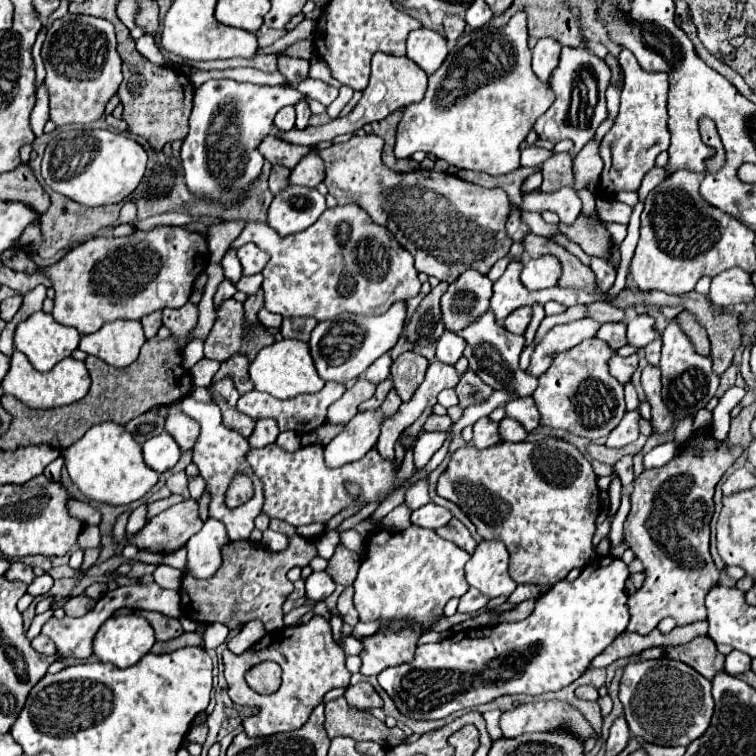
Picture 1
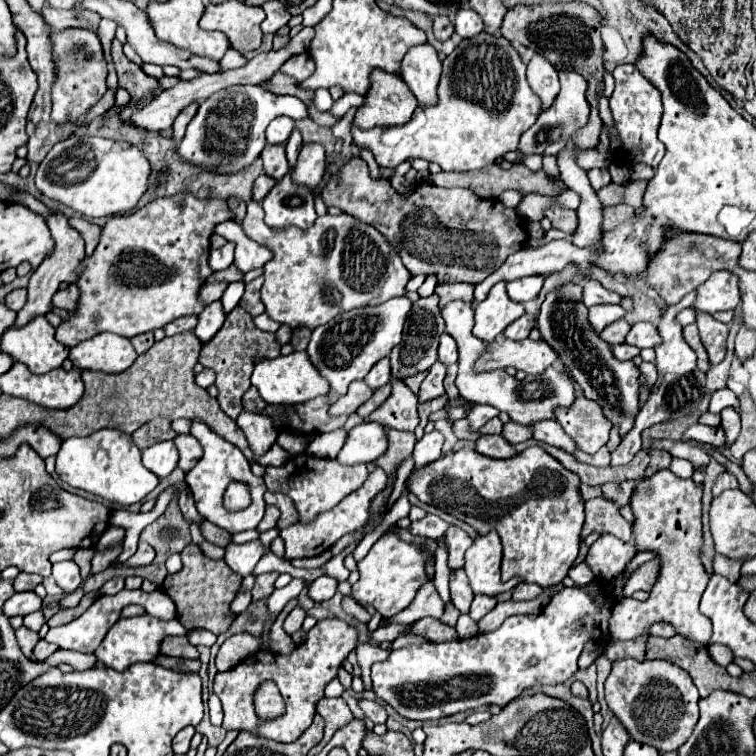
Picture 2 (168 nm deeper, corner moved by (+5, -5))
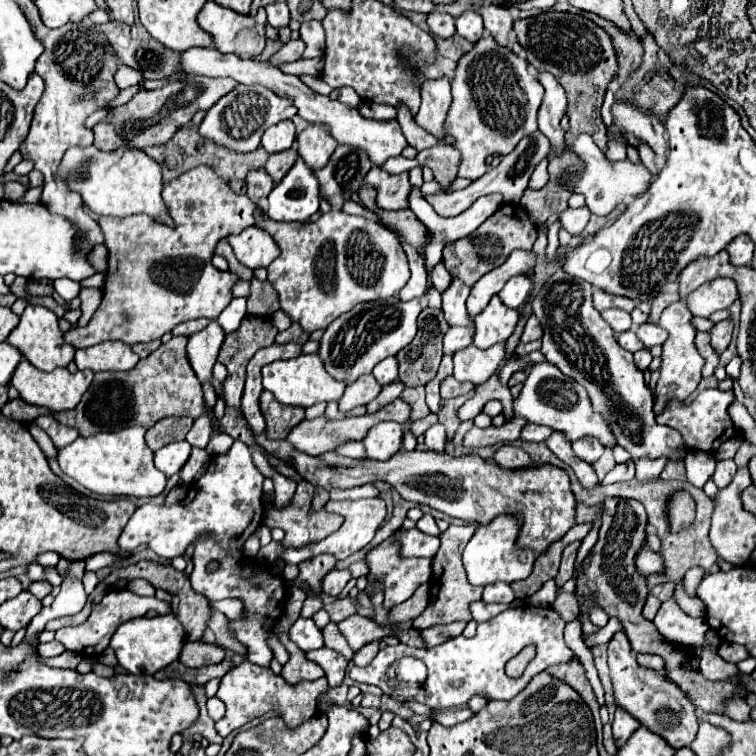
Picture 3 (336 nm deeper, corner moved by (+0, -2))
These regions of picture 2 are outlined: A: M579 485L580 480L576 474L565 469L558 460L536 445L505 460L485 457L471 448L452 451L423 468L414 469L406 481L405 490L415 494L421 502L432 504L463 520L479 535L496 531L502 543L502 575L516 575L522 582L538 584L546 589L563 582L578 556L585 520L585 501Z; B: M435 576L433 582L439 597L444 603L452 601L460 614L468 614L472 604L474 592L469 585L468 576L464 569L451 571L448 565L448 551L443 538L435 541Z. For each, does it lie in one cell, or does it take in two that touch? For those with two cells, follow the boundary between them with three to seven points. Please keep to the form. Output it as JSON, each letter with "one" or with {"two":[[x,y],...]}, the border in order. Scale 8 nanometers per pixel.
{"A":"one","B":{"two":[[452,571],[449,575],[449,596],[451,600]]}}

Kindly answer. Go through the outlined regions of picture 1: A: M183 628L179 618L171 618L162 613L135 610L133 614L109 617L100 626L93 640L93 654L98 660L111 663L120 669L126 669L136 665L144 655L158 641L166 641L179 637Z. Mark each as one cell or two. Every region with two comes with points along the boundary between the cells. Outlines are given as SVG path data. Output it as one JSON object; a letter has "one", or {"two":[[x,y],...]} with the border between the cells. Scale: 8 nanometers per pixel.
{"A":{"two":[[133,614],[143,616],[147,620],[157,639]]}}

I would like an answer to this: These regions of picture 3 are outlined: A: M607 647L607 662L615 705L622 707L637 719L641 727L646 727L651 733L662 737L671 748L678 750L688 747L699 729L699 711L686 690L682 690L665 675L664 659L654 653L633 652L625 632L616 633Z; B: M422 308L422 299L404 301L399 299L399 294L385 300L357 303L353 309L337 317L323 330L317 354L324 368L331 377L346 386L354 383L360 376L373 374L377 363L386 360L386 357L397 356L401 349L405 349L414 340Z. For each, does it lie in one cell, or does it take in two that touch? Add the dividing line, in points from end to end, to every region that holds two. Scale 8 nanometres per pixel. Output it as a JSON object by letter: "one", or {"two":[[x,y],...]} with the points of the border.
{"A":{"two":[[636,653],[634,655],[636,659],[643,666],[663,671]]},"B":"one"}

